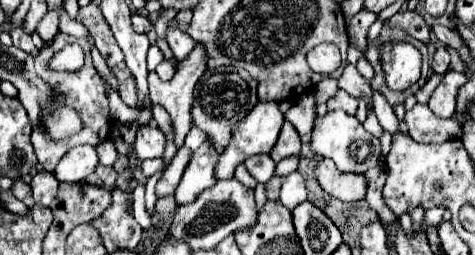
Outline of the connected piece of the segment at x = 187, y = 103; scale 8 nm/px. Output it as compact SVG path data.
M195 45L195 51L181 63L177 63L177 73L171 81L161 81L157 77L155 71L149 73L147 81L149 81L149 97L153 103L159 103L167 109L167 113L171 115L171 127L173 127L173 143L177 149L183 147L183 139L191 129L191 105L193 105L193 91L195 85L199 81L199 77L205 71L205 49L201 49L201 45Z

